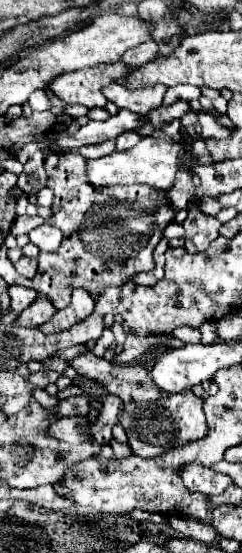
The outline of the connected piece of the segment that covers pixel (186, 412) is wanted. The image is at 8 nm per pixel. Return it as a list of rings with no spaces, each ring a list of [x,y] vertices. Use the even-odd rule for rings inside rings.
[[[83,352],[75,356],[69,362],[71,368],[75,368],[81,376],[93,378],[101,382],[111,394],[119,396],[123,400],[123,414],[121,414],[121,426],[125,428],[129,436],[129,446],[133,454],[143,458],[155,458],[157,454],[163,454],[177,444],[187,444],[197,438],[203,438],[207,434],[207,420],[203,412],[203,398],[195,396],[191,390],[185,390],[183,394],[165,394],[161,392],[153,380],[151,374],[139,366],[117,366],[105,358],[95,356],[93,352]]]

